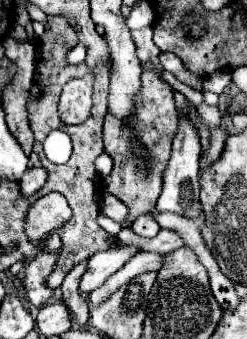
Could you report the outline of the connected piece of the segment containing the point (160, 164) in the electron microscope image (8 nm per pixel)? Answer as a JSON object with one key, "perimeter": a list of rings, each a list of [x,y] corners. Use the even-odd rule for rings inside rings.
{"perimeter":[[[142,72],[142,90],[136,104],[134,116],[126,122],[116,120],[112,114],[104,118],[104,146],[114,160],[114,170],[106,178],[106,192],[114,194],[130,208],[130,224],[156,206],[162,192],[162,172],[168,166],[170,144],[178,124],[174,90],[154,72]]]}

